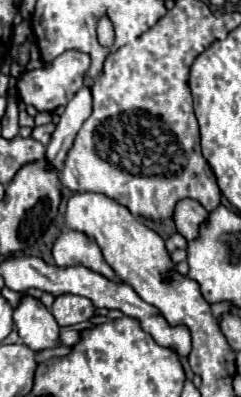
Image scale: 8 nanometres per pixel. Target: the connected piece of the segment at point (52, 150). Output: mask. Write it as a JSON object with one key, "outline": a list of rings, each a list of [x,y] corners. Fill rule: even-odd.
{"outline":[[[83,86],[73,98],[71,102],[65,106],[65,112],[61,114],[61,120],[57,124],[57,130],[47,146],[47,160],[51,168],[61,170],[63,168],[63,160],[69,152],[69,148],[73,146],[73,140],[81,128],[81,124],[89,118],[91,108],[93,106],[93,98],[91,98],[91,90],[87,86]]]}

